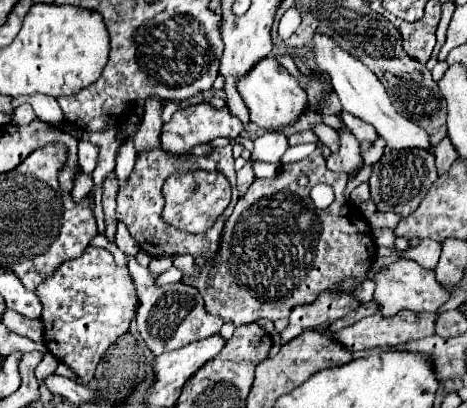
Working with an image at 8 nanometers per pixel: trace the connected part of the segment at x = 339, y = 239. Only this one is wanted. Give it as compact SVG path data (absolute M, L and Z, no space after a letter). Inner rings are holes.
M316 148L316 150L314 150L314 154L310 154L308 158L300 160L300 162L282 164L282 168L280 168L278 176L274 176L274 178L256 178L256 180L254 180L254 184L248 188L248 192L246 192L246 194L238 200L238 204L236 204L236 208L234 208L234 212L232 212L232 216L228 218L228 222L226 222L226 226L224 226L224 232L222 232L222 242L220 242L220 252L218 252L216 262L214 262L214 264L206 264L204 260L196 258L196 264L198 264L198 266L200 266L200 270L202 270L200 278L196 278L196 280L194 280L194 278L184 276L184 278L182 278L182 282L198 288L198 292L202 294L202 298L204 298L204 302L206 302L206 310L208 310L210 314L222 316L224 320L232 320L236 326L242 326L242 324L256 322L256 320L260 320L260 318L266 318L266 320L288 318L288 314L290 314L290 310L292 310L294 306L314 302L322 290L336 290L336 286L338 286L338 282L340 282L340 280L344 280L344 278L356 278L356 280L362 280L362 278L364 278L364 274L368 272L368 268L370 268L370 266L372 266L372 262L374 262L376 246L374 246L374 240L372 240L372 230L370 230L370 226L368 226L366 222L362 222L362 220L358 220L358 218L350 218L350 216L346 214L346 210L348 210L348 202L346 202L346 198L344 198L344 188L346 188L346 184L348 184L348 178L350 178L350 176L356 176L356 174L358 174L358 172L354 172L354 174L346 174L346 172L328 172L328 168L326 168L326 160L324 160L324 156L322 156L322 150L320 150L320 148ZM300 172L306 172L306 174L310 176L310 182L308 182L308 186L304 186L304 188L302 188L302 186L298 186L298 182L296 182L296 178L298 178L298 174L300 174ZM320 182L330 184L330 186L334 188L334 194L336 194L334 204L332 204L332 206L328 206L326 210L318 210L318 208L314 206L312 198L310 198L310 190L312 190L312 186L316 186L316 184L320 184Z

